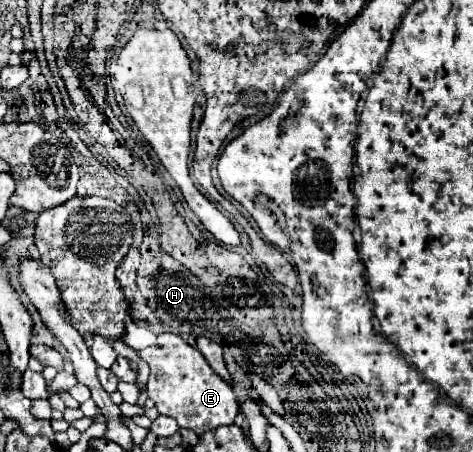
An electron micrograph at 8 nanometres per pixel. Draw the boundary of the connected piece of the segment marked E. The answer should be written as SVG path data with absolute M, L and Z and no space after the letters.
M160 334L156 344L144 348L140 358L150 366L148 378L148 398L156 402L156 410L164 416L172 416L180 428L190 428L196 434L204 434L216 426L234 424L238 416L238 402L228 386L212 368L208 366L202 352L186 344L176 334Z

